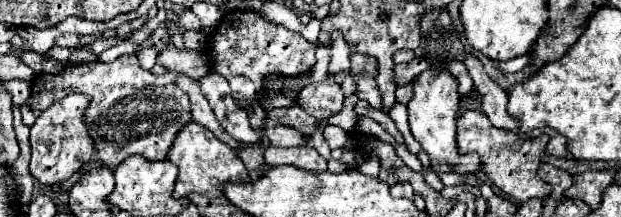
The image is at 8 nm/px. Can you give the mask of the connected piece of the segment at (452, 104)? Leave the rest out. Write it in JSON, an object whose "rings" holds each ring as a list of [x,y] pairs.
{"rings":[[[428,68],[414,80],[414,96],[408,102],[408,120],[410,132],[420,142],[422,150],[430,156],[430,168],[434,172],[458,172],[458,174],[476,174],[482,170],[482,160],[478,154],[460,156],[456,150],[456,118],[460,110],[458,84],[450,72]]]}

